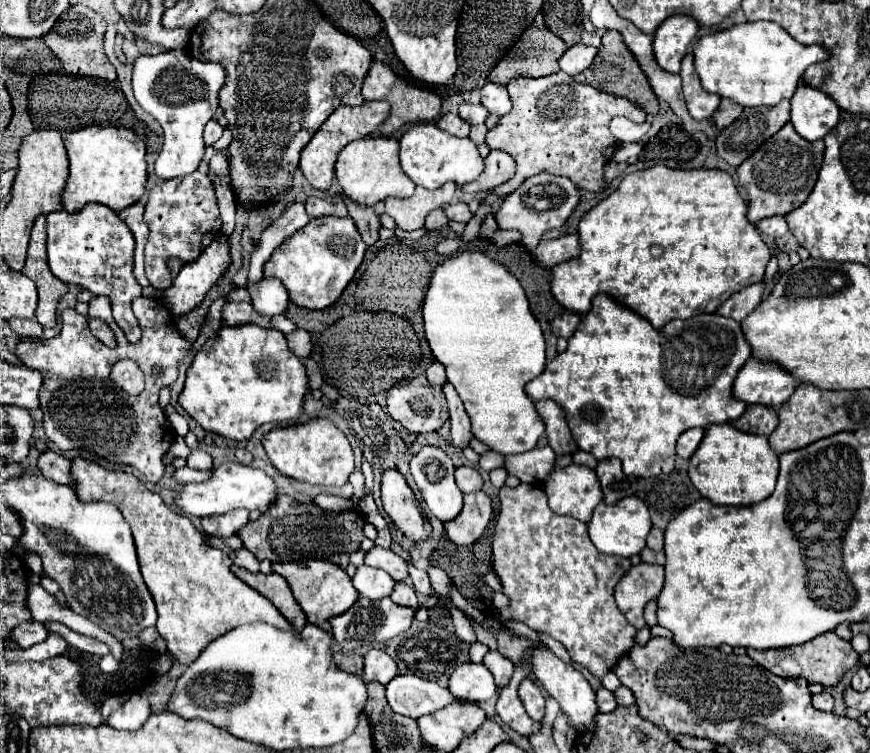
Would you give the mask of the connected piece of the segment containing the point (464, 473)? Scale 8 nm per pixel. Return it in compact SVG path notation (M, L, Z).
M458 467L456 469L456 485L462 493L472 493L482 489L482 477L474 467Z

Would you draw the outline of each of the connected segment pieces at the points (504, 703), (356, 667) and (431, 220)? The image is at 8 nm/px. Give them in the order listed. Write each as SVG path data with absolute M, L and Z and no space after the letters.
M516 667L510 683L506 687L502 687L498 693L498 717L506 725L510 725L514 731L518 731L520 735L526 735L526 737L540 729L540 723L536 725L536 721L530 721L530 717L522 709L522 703L518 701L518 695L516 695L520 681L526 679L528 673L530 673L528 667Z
M334 653L334 661L342 671L348 671L352 675L362 673L362 657L360 655L344 655L344 653Z
M434 209L428 217L426 217L426 229L436 231L436 229L444 229L448 225L448 217L442 209Z

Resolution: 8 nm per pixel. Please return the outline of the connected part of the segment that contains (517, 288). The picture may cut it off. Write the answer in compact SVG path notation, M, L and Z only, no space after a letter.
M464 251L434 269L424 297L422 315L432 355L446 367L446 379L454 385L466 413L470 415L474 437L502 455L526 453L538 447L538 441L544 435L544 425L524 387L544 371L546 345L540 323L530 311L526 293L518 279L490 257L478 251Z

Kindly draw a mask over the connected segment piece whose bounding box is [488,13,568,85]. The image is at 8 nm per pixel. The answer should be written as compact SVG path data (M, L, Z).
M538 13L534 17L532 25L522 33L522 37L518 39L518 43L514 47L510 47L510 51L502 57L502 61L492 69L492 73L488 75L488 81L506 85L514 77L542 77L542 75L558 73L560 71L558 59L564 55L566 49L568 49L568 45L546 27L544 15Z

